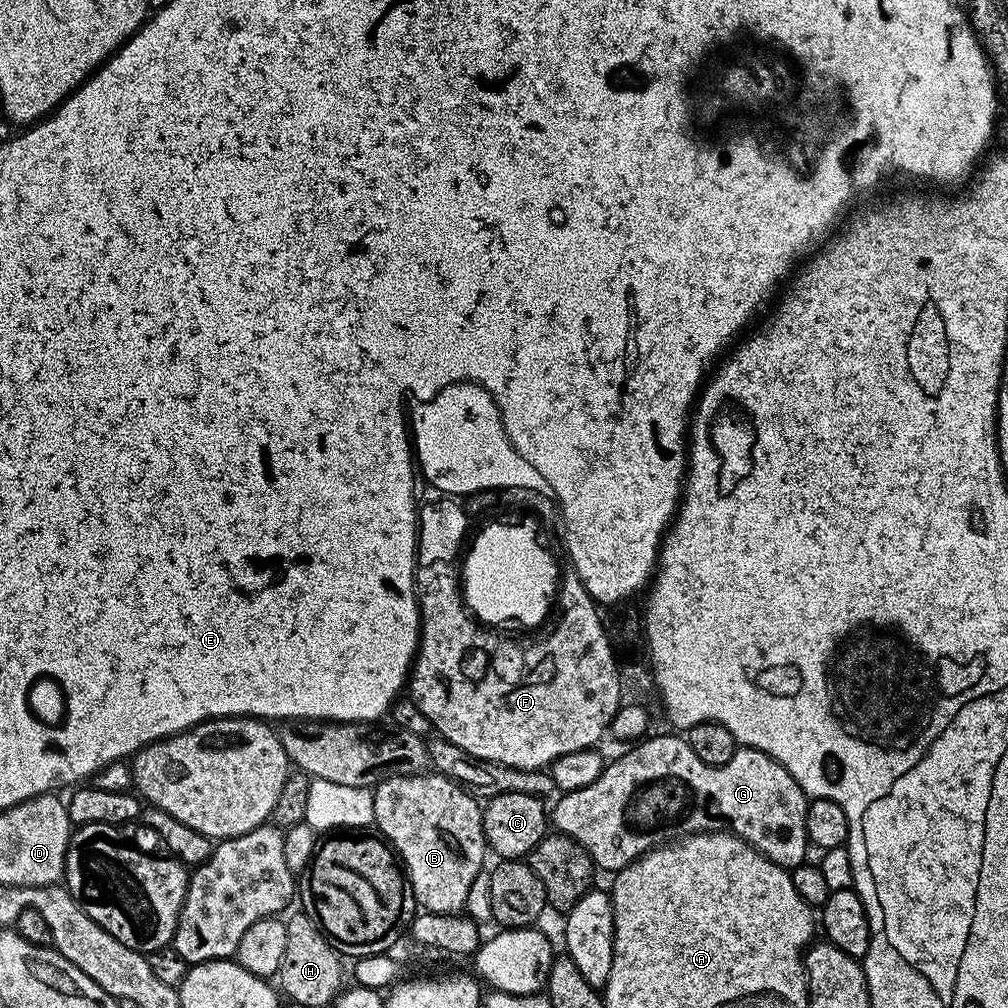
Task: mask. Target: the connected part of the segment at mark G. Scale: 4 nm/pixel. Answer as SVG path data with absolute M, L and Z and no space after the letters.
M652 734L629 748L632 749L622 753L617 760L609 759L602 774L598 774L590 786L563 793L555 801L557 804L550 808L551 827L581 844L592 855L592 863L597 869L605 868L609 874L615 874L661 844L676 842L697 832L721 830L748 841L767 860L781 864L783 868L791 870L805 863L807 856L804 855L810 851L806 828L810 800L798 782L794 782L792 775L774 758L757 748L740 746L726 766L706 766L702 758L694 758L694 750L690 750L683 735Z

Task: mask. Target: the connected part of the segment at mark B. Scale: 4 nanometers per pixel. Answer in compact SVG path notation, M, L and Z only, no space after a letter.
M435 770L419 776L391 776L381 780L375 785L372 797L375 827L404 861L417 905L426 912L463 913L474 878L486 868L481 801L469 789Z

